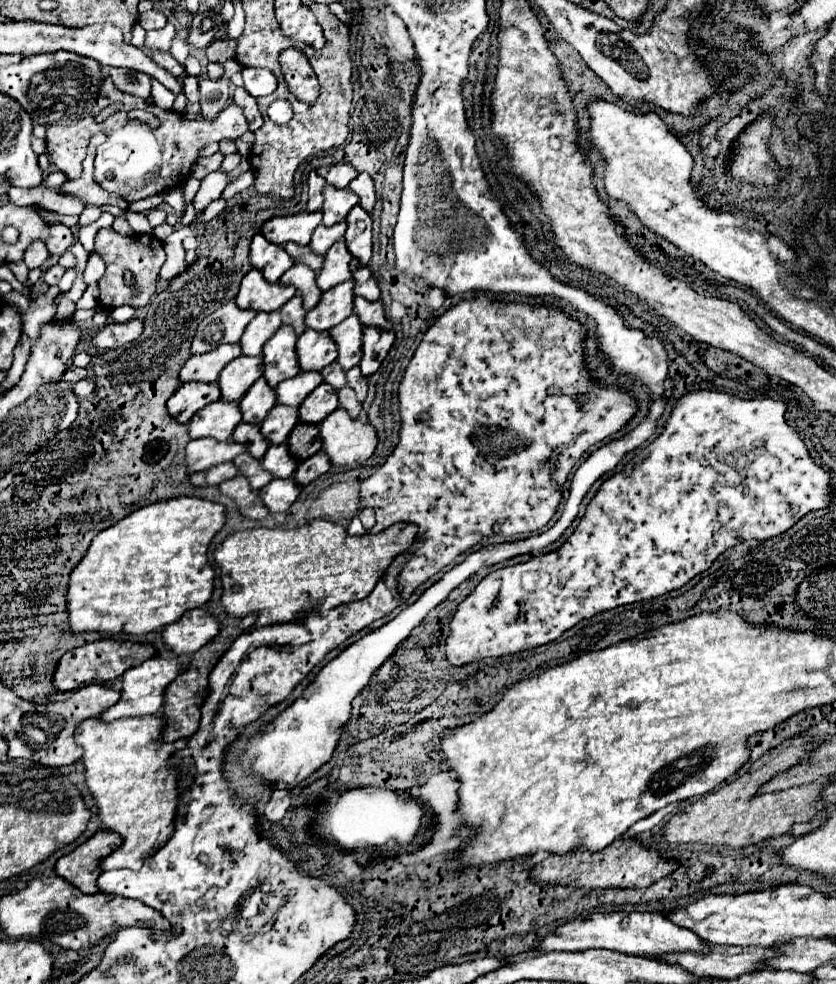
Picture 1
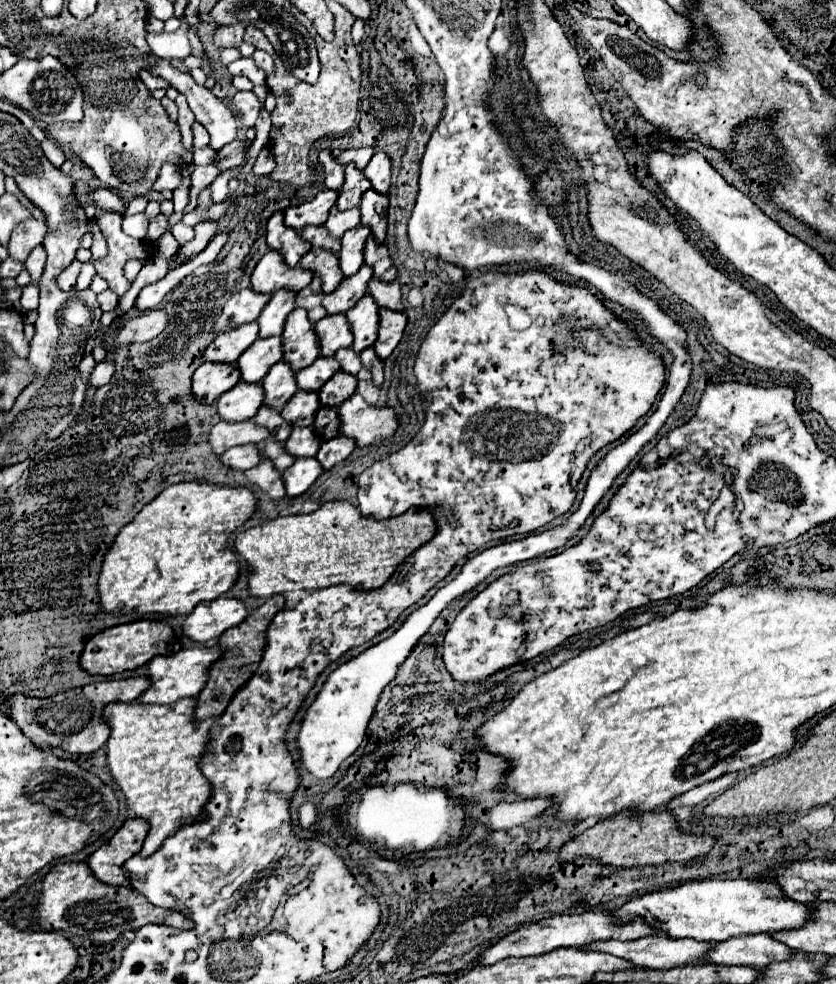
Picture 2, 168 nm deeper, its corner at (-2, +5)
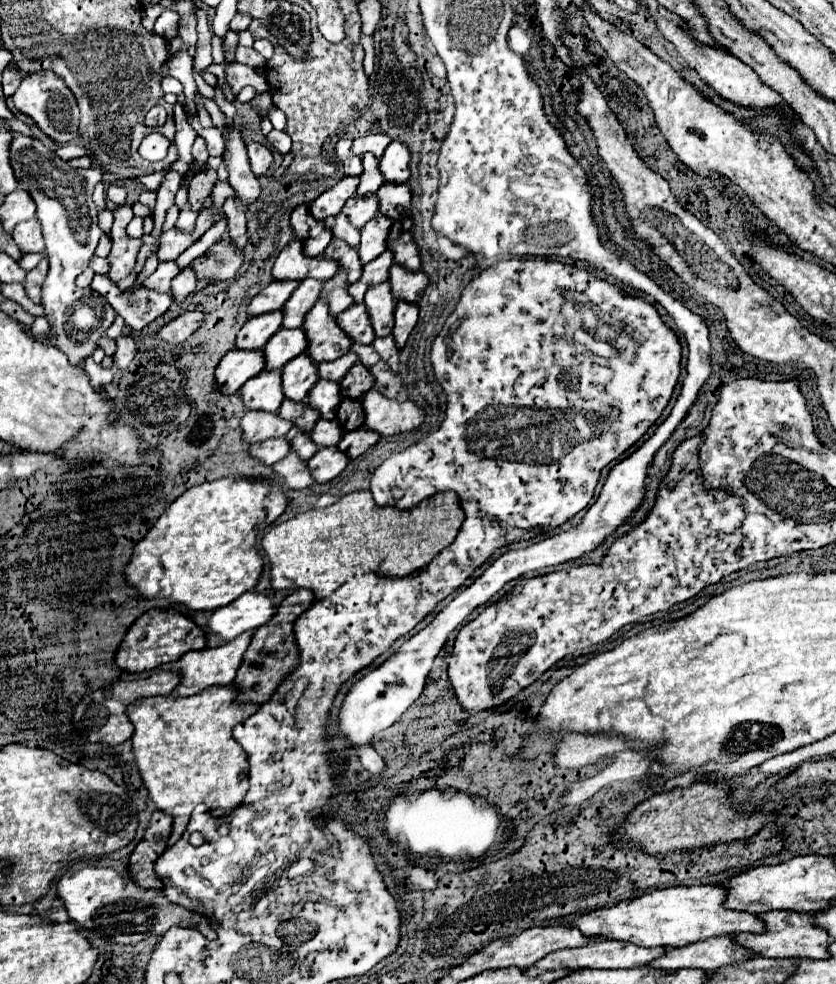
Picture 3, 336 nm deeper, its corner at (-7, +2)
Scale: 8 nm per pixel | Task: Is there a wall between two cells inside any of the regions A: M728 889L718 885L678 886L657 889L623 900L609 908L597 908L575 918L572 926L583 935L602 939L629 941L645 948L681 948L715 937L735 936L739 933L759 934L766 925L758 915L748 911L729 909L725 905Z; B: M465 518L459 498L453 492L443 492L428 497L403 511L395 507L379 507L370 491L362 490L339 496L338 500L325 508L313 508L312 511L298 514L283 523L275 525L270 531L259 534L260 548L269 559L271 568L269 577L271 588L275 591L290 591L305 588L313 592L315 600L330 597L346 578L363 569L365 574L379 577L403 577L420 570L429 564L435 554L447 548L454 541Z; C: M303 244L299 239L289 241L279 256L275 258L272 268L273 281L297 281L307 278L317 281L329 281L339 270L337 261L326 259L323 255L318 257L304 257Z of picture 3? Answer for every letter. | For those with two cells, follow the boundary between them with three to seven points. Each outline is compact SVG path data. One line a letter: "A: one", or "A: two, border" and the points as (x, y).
A: one
B: one
C: one

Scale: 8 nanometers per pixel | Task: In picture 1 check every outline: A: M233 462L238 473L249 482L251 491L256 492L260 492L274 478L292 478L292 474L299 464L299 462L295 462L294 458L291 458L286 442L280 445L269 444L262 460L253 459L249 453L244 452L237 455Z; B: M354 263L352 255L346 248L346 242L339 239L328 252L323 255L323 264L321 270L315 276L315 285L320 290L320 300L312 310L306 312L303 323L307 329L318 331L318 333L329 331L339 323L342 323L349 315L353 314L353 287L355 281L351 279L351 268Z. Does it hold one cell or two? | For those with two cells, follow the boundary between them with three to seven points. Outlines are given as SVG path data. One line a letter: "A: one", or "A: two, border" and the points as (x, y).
A: two, border (259, 460), (258, 464), (274, 477)
B: two, border (350, 279), (335, 285), (321, 292)

